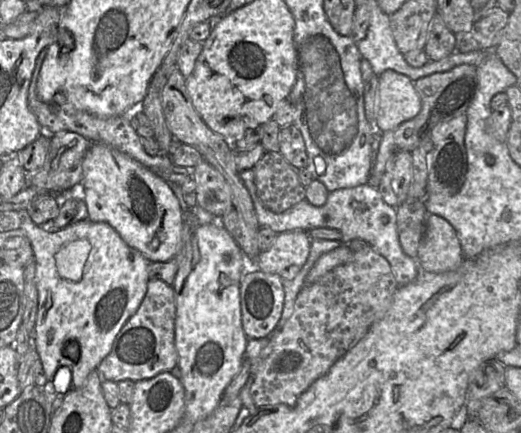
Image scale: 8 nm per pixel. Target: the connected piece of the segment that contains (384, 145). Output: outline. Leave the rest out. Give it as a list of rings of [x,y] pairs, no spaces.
[[[461,64],[449,71],[434,73],[414,81],[415,89],[421,100],[420,112],[410,120],[400,124],[397,128],[380,133],[379,149],[371,167],[368,184],[378,189],[387,162],[399,151],[412,152],[419,142],[430,135],[431,130],[438,123],[453,119],[466,113],[472,102],[477,86],[477,66]]]

